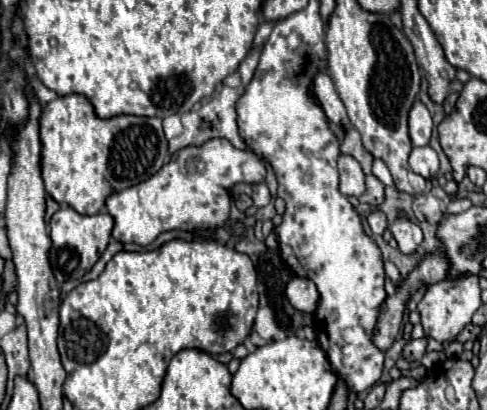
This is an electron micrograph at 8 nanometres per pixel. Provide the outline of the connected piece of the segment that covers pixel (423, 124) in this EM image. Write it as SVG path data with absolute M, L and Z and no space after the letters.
M415 100L409 110L409 136L413 146L427 146L431 138L433 120L427 106L421 100Z

